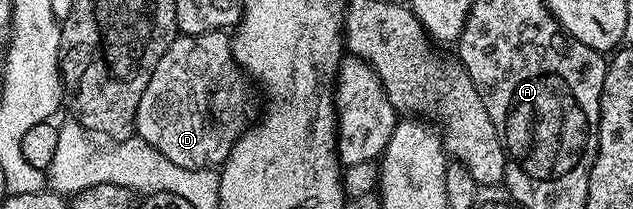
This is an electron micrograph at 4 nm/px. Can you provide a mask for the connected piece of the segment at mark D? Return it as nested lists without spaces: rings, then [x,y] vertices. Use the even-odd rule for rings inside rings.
[[[226,32],[176,36],[149,75],[149,87],[137,103],[135,133],[177,167],[215,169],[222,166],[236,139],[248,128],[247,85]]]

